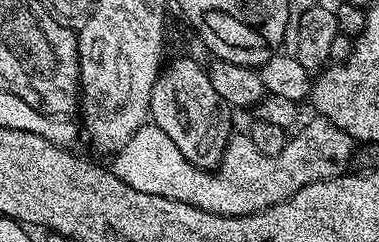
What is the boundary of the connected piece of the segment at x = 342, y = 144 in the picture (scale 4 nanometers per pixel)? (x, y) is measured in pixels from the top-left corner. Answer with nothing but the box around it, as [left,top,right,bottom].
[113,123,353,217]

